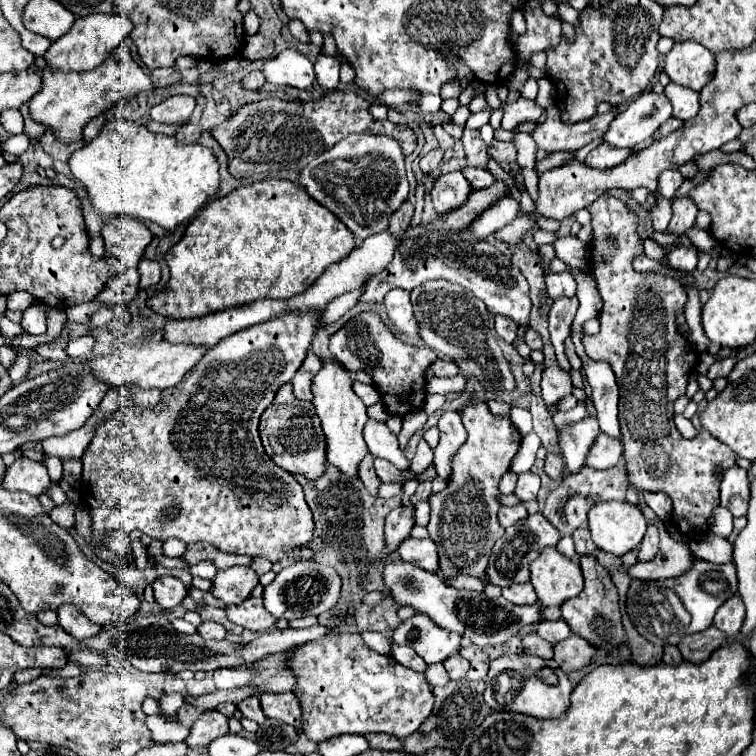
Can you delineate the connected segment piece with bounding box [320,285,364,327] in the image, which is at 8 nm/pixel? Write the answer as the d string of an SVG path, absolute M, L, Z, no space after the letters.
M364 285L358 287L358 289L354 289L354 291L344 293L344 295L338 295L336 299L332 299L332 303L328 303L328 307L326 307L324 315L322 315L322 323L320 323L320 327L338 321L348 309L352 309L352 307L358 303L358 299L362 297L362 293L364 293Z

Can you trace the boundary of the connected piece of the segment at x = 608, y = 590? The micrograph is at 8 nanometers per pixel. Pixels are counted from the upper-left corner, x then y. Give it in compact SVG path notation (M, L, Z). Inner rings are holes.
M582 555L580 557L580 567L584 573L584 589L580 595L574 599L568 599L562 603L562 617L570 625L572 633L578 637L586 639L592 647L608 651L610 655L618 655L618 649L626 645L626 633L622 627L622 615L618 609L618 593L616 587L604 567L592 557L592 555Z

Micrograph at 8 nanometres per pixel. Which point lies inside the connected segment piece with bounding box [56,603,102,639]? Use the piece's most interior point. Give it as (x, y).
(70, 617)

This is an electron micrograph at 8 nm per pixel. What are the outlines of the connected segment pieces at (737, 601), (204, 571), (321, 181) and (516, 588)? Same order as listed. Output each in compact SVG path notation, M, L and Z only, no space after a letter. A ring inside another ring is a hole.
M740 595L730 597L714 615L714 627L724 631L726 635L738 635L744 621L744 603Z
M202 561L202 563L194 565L194 567L190 567L190 575L192 577L202 577L202 579L214 579L216 571L218 569L212 563L208 563L208 561Z
M352 133L308 163L296 181L312 199L328 207L358 241L388 229L390 215L406 201L408 179L402 147L388 135Z
M514 583L510 587L504 587L502 589L502 597L512 601L512 603L516 603L516 605L532 605L532 603L538 601L532 583L522 583L522 585Z

